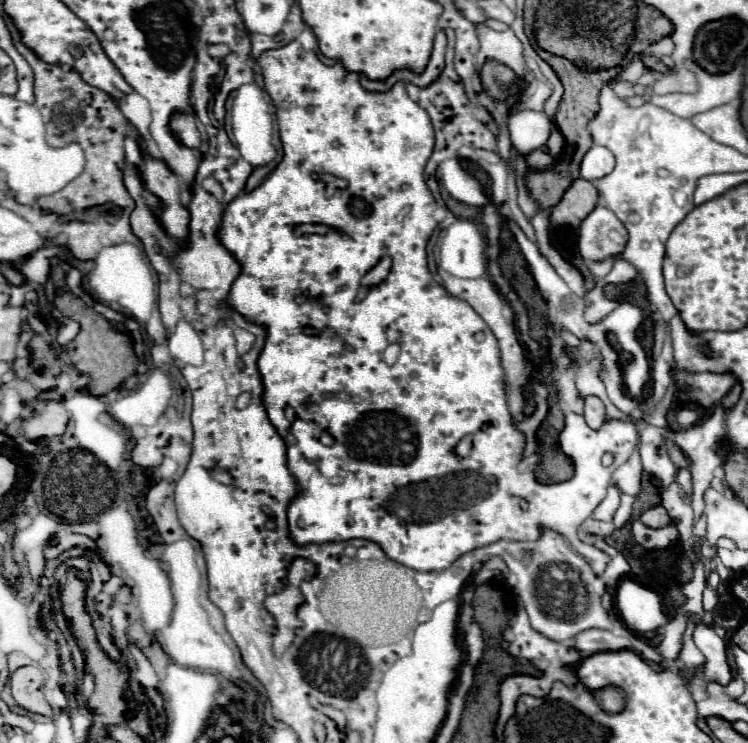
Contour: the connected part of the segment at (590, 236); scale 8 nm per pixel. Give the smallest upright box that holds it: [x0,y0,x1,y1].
[578,206,626,260]

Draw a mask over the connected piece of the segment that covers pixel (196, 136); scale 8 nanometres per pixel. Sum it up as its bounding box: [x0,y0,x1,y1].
[174,114,200,148]

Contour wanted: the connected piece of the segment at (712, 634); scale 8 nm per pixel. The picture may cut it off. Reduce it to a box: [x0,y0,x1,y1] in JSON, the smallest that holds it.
[694,622,732,684]

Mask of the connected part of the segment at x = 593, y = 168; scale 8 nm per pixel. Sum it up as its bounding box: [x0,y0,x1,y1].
[580,146,614,182]

